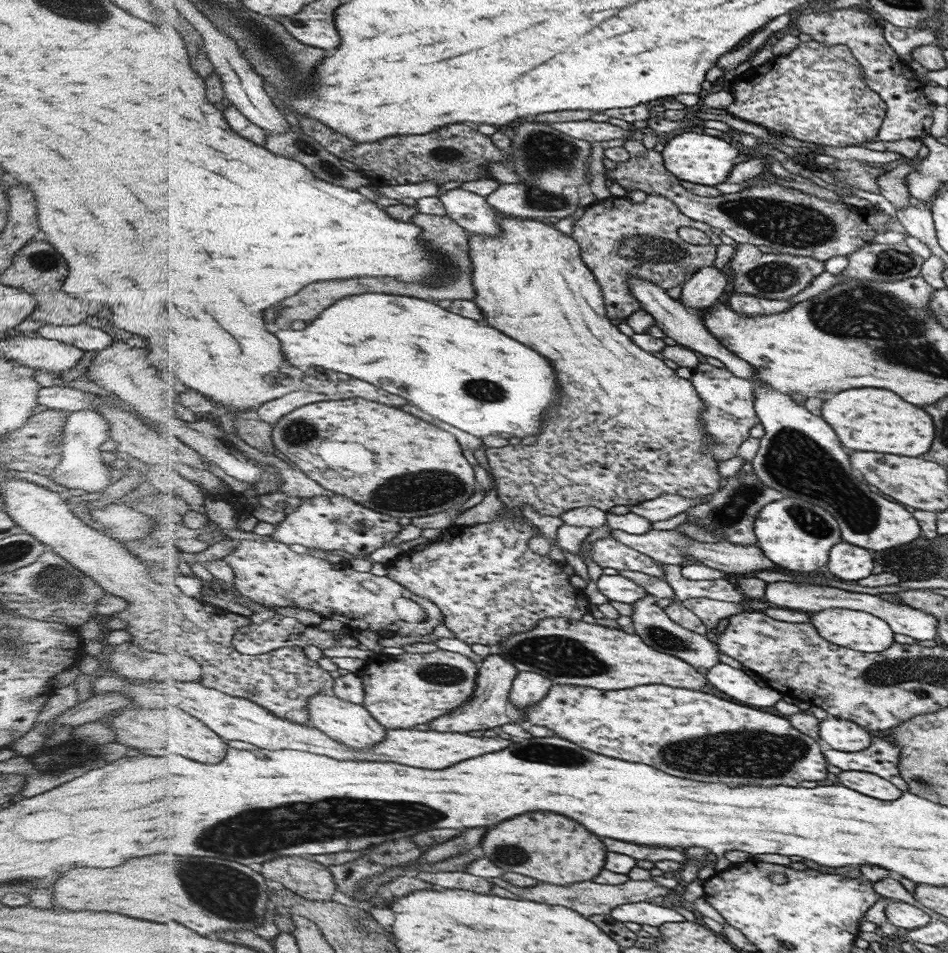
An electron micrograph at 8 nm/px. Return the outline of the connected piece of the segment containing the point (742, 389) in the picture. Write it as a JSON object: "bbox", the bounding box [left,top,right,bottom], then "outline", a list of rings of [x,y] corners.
{"bbox":[690,364,759,462],"outline":[[[698,364],[692,370],[690,381],[699,391],[704,402],[704,413],[700,415],[711,442],[701,450],[705,455],[712,455],[718,462],[737,456],[738,446],[750,437],[750,429],[759,423],[755,412],[755,386],[751,382],[738,378],[726,368],[720,369],[710,364]]]}

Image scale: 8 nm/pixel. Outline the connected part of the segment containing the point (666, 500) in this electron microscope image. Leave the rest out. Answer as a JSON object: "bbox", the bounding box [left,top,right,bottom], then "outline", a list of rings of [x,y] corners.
{"bbox":[631,494,711,522],"outline":[[[663,494],[651,501],[639,502],[631,506],[631,512],[645,518],[648,522],[660,522],[674,518],[678,514],[687,511],[694,505],[706,502],[711,499],[711,495],[700,498],[684,498],[677,494]]]}

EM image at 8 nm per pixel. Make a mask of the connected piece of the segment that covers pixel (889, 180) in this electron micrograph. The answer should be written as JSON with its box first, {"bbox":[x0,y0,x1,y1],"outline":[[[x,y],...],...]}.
{"bbox":[877,163,912,210],"outline":[[[904,163],[877,178],[879,193],[889,200],[897,210],[910,205],[908,198],[911,194],[905,183],[905,178],[911,173],[911,170],[912,166],[909,163]]]}

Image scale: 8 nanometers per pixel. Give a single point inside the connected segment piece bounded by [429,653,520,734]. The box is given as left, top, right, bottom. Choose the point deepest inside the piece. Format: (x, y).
(486, 710)

